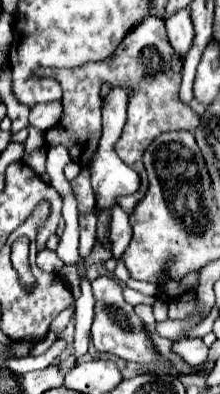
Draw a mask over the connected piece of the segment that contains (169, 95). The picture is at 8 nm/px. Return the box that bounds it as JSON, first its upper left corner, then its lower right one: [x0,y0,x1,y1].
[38,17,198,213]

